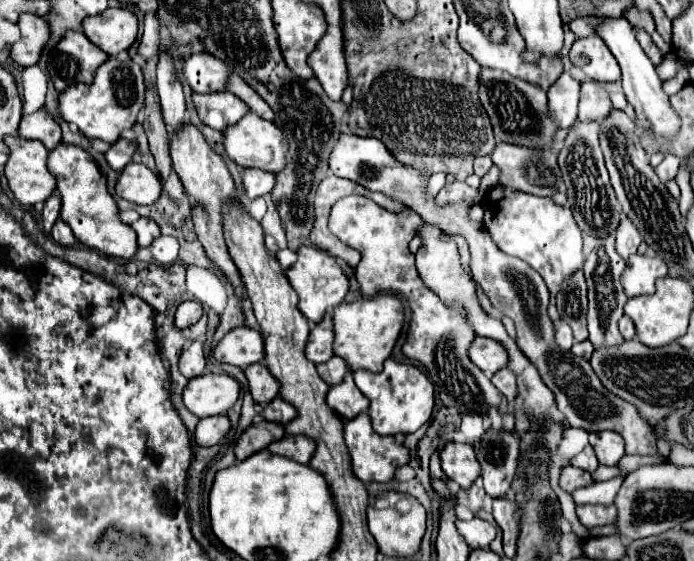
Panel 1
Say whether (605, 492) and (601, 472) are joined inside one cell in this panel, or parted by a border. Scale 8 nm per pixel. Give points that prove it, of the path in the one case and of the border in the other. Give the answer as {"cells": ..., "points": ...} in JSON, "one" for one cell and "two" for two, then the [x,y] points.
{"cells":"two","points":[[595,482],[604,482],[613,479],[614,477],[619,477],[623,475]]}

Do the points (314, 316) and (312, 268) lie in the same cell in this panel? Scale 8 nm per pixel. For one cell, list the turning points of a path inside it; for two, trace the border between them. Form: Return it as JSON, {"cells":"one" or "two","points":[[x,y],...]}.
{"cells":"one","points":[[309,283]]}

